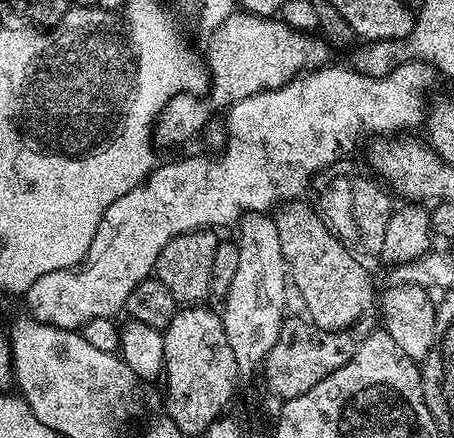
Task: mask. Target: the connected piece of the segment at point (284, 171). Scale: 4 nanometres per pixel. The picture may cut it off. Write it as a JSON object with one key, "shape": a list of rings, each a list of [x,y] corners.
{"shape":[[[417,61],[398,64],[388,75],[380,78],[366,76],[361,72],[353,70],[348,65],[346,67],[332,66],[325,65],[319,69],[301,73],[280,88],[259,92],[257,95],[246,97],[245,100],[240,100],[228,107],[226,111],[226,114],[228,114],[228,127],[226,125],[226,134],[222,140],[224,152],[221,155],[214,156],[213,159],[208,155],[192,155],[189,159],[180,159],[177,163],[166,164],[165,167],[163,165],[157,166],[151,171],[147,179],[143,179],[138,186],[127,191],[122,197],[118,197],[118,201],[114,201],[114,205],[110,205],[110,209],[106,209],[102,221],[98,221],[98,233],[94,233],[94,241],[90,241],[88,256],[77,266],[58,269],[54,273],[46,273],[46,277],[38,277],[38,281],[34,281],[34,285],[30,285],[30,289],[26,293],[26,300],[28,299],[27,314],[31,318],[37,319],[39,323],[45,323],[51,327],[67,327],[69,329],[83,328],[85,323],[89,323],[89,321],[96,317],[110,319],[119,316],[124,311],[124,306],[130,297],[130,293],[134,293],[136,286],[155,272],[156,262],[162,253],[162,249],[166,249],[166,245],[174,237],[201,229],[221,229],[220,227],[228,226],[231,228],[240,221],[240,216],[247,213],[247,211],[268,213],[272,211],[270,210],[271,207],[276,209],[283,204],[288,204],[292,200],[299,200],[311,188],[312,179],[320,171],[326,169],[337,160],[343,160],[345,157],[352,155],[350,153],[355,149],[356,142],[360,139],[360,134],[376,135],[372,137],[392,137],[397,133],[411,132],[408,131],[411,127],[416,127],[419,123],[421,126],[425,122],[424,94],[435,85],[436,79],[438,80],[437,72],[431,64]]]}

